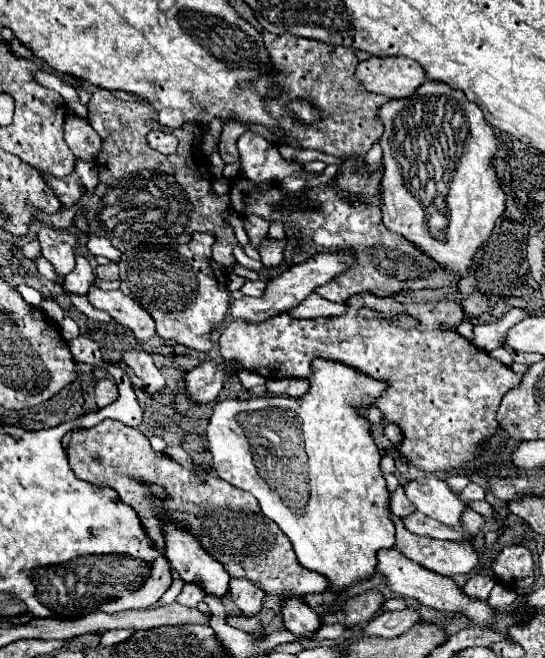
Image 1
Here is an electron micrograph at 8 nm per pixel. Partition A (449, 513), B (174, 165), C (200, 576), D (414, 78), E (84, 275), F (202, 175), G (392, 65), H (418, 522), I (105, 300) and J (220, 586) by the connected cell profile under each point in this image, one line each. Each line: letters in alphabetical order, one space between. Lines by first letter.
A
B F
C J
D G
E
H
I

